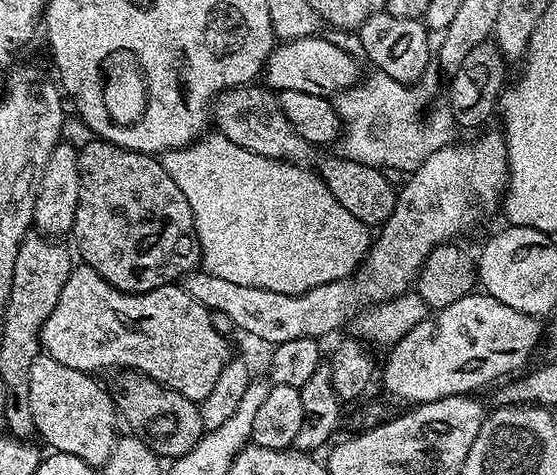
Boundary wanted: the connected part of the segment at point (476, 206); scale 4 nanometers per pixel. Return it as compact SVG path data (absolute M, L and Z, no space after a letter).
M501 133L482 134L475 142L467 146L451 144L432 152L409 175L410 178L397 191L395 211L377 231L370 243L370 252L364 264L348 278L341 278L332 284L320 284L320 288L312 288L303 294L281 294L268 292L264 288L252 288L251 285L238 285L212 276L210 273L191 271L182 280L183 289L194 300L209 311L225 312L231 317L237 331L244 331L262 342L277 344L301 338L325 339L325 334L334 334L342 325L349 323L363 309L364 304L387 302L390 298L398 298L407 293L415 285L418 274L422 271L425 258L442 243L457 239L457 234L470 230L482 214L490 214L499 209L508 185L508 167L506 164L506 140Z

